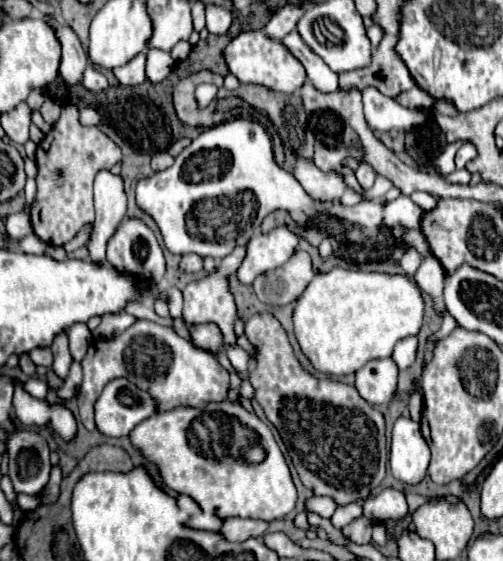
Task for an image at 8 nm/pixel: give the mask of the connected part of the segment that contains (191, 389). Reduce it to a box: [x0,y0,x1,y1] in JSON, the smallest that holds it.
[78,320,228,430]

